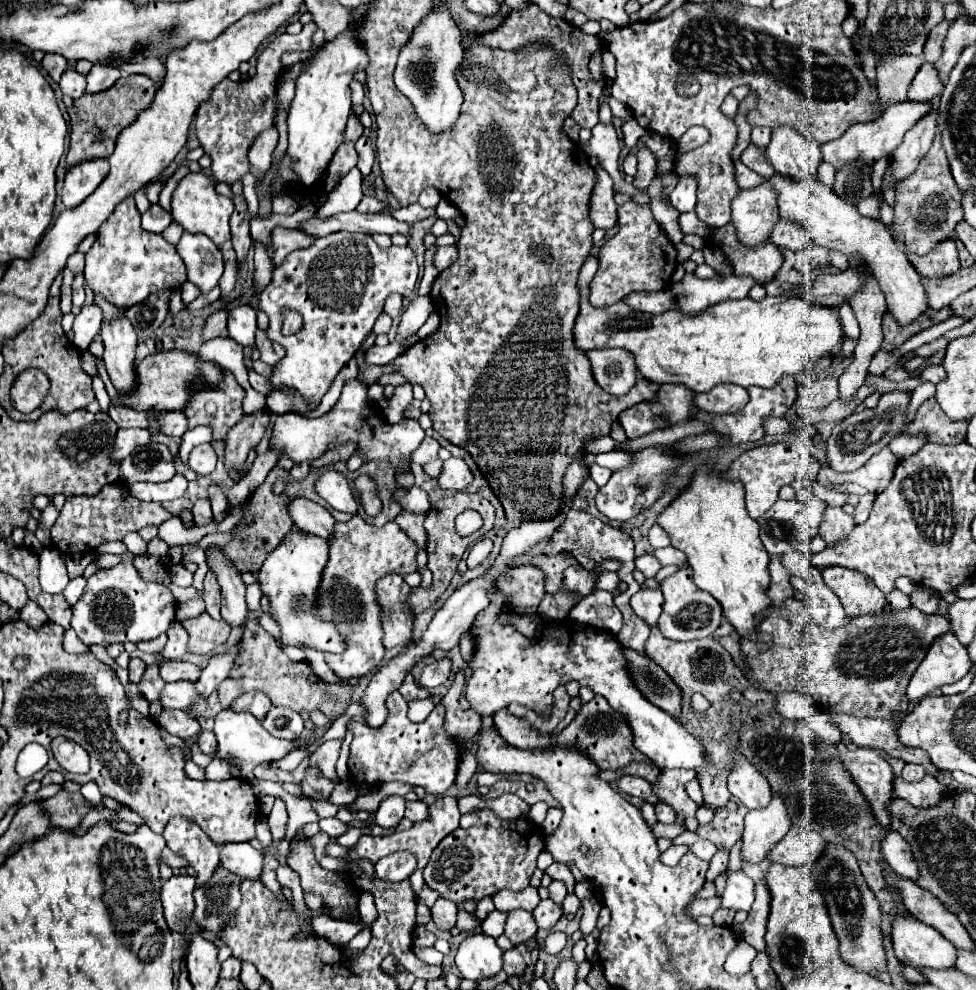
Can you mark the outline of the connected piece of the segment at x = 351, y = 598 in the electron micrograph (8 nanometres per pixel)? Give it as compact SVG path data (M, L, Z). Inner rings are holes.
M352 516L348 522L336 522L336 532L330 538L330 560L320 584L320 602L316 614L324 620L332 620L342 628L348 638L348 648L342 654L326 654L328 666L340 678L362 678L370 670L382 666L382 626L380 608L374 600L374 584L378 578L396 572L406 576L416 570L418 546L410 540L396 522L388 522L382 528L366 524L360 516Z

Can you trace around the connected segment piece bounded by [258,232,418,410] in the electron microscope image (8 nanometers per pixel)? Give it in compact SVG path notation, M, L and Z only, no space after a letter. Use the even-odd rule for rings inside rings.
M334 232L326 238L314 240L308 248L290 252L282 262L282 266L274 270L272 282L258 294L258 310L266 312L270 318L270 326L266 332L268 338L286 348L286 358L274 368L274 380L278 382L272 384L274 390L278 390L280 384L288 384L296 388L300 394L304 394L304 400L312 410L318 408L322 396L332 386L336 374L348 364L348 360L360 350L362 340L372 332L372 326L376 318L382 314L382 306L388 294L396 292L400 296L410 296L416 290L416 282L418 282L418 264L410 246L380 248L376 246L370 234ZM282 308L294 308L304 316L304 328L298 334L294 336L280 334L282 320L278 318Z

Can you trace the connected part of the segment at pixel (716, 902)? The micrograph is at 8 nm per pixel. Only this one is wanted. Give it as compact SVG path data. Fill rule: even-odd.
M708 898L708 900L692 900L686 908L686 914L690 918L698 918L698 916L712 916L716 910L720 908L720 898Z

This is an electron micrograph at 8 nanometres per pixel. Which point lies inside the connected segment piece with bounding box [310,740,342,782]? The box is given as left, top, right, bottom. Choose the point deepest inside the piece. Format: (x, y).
(326, 754)

